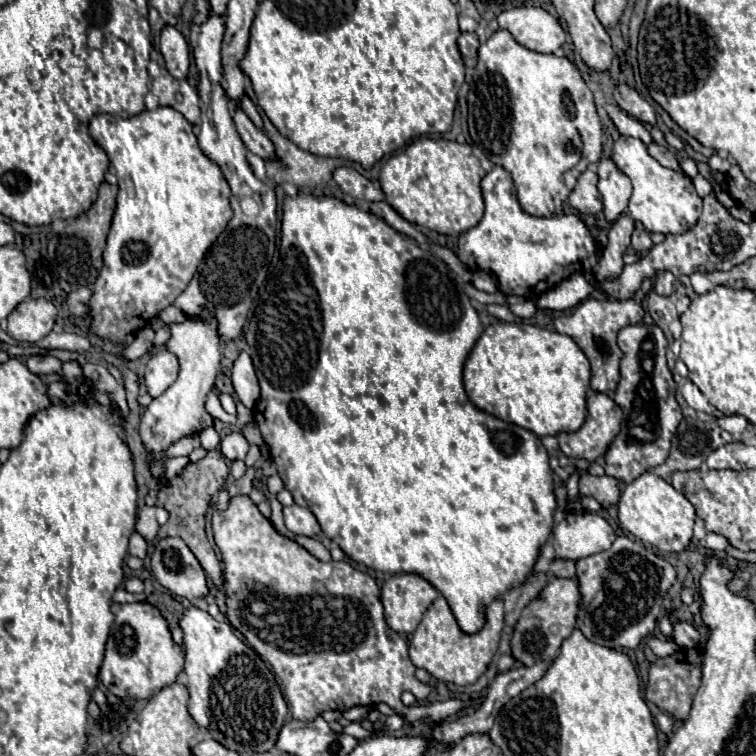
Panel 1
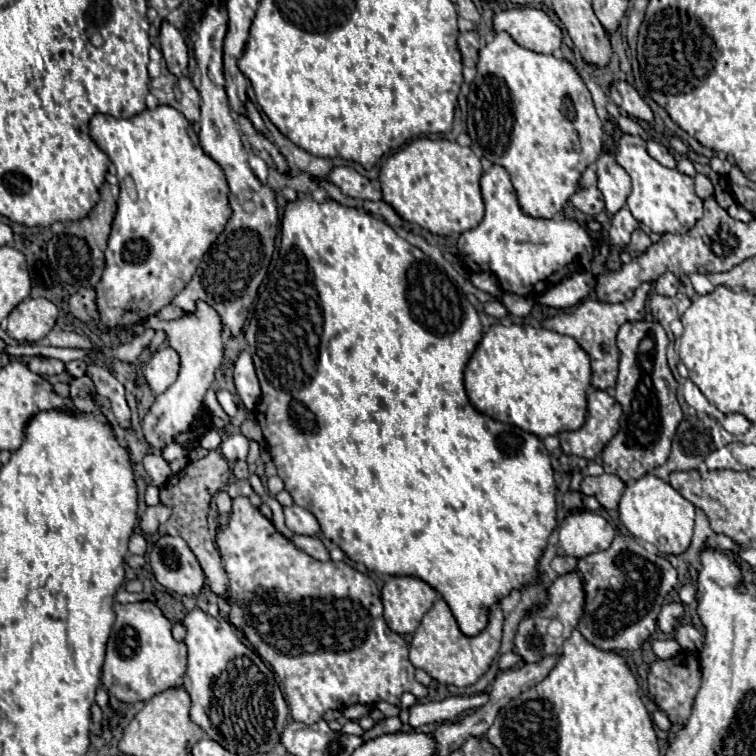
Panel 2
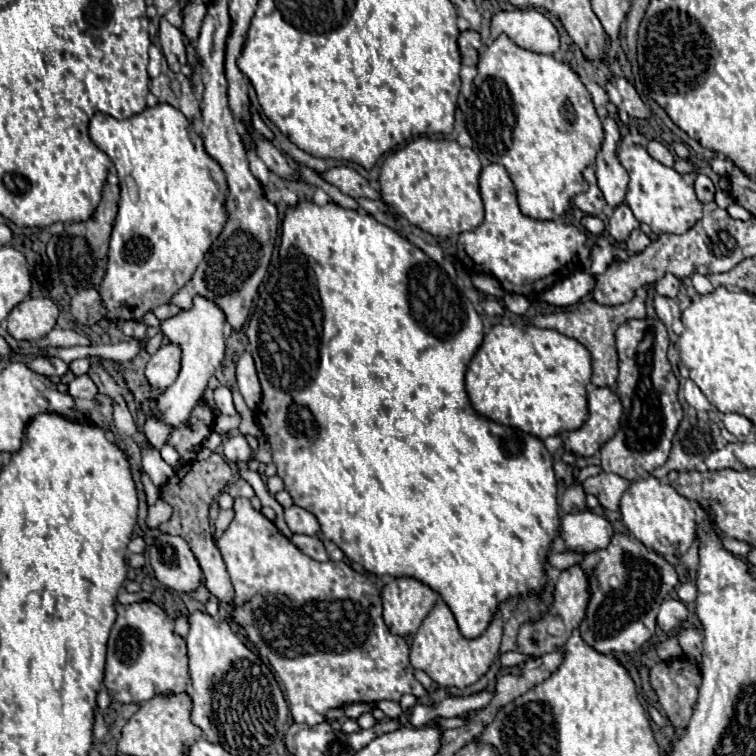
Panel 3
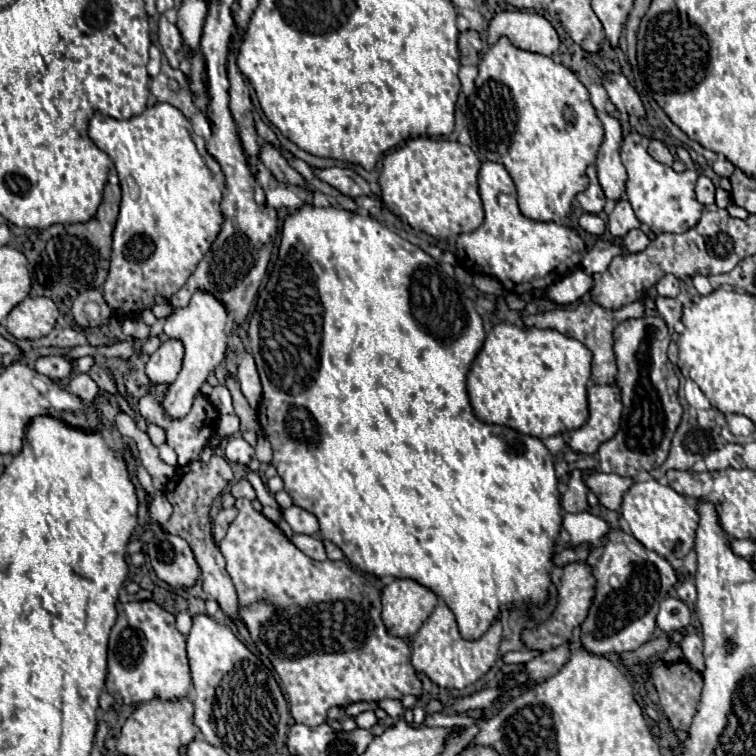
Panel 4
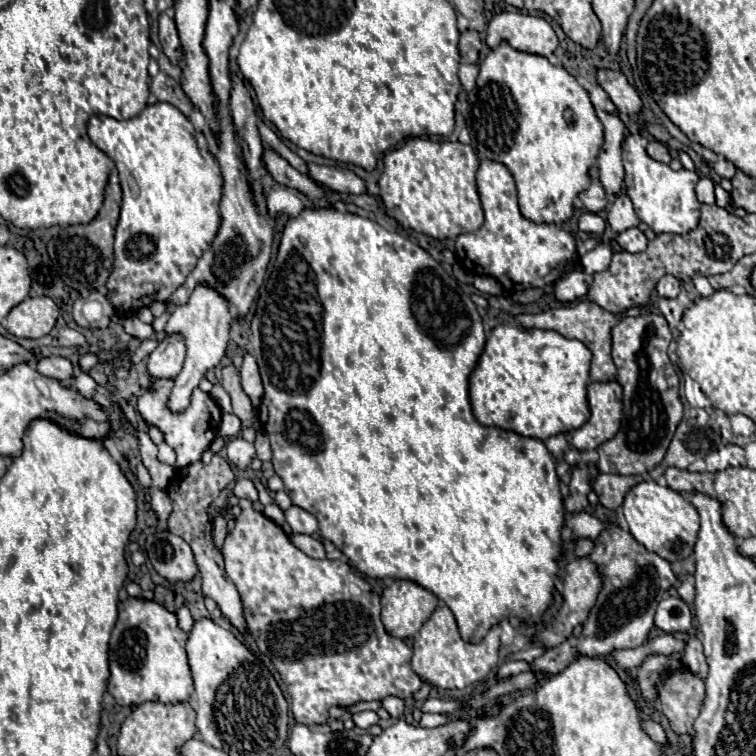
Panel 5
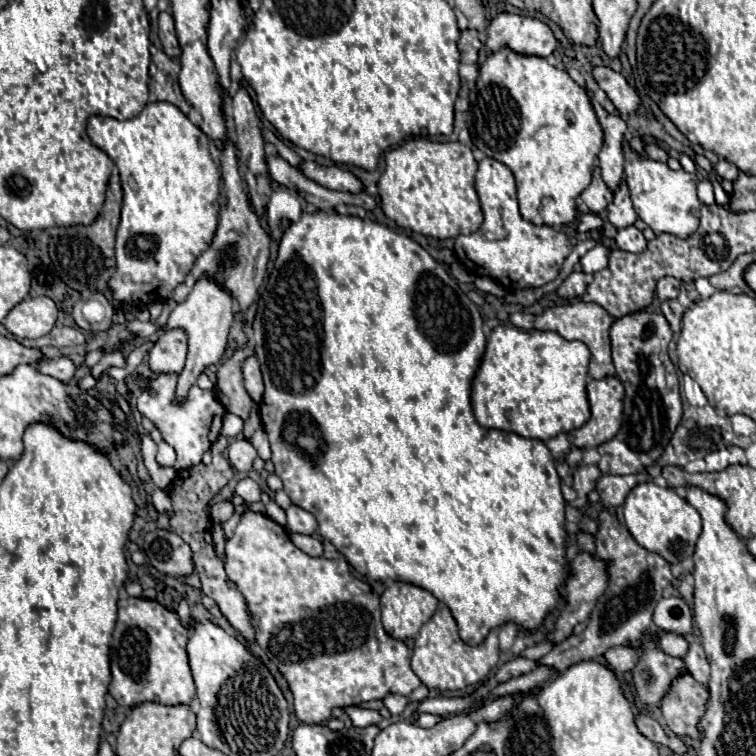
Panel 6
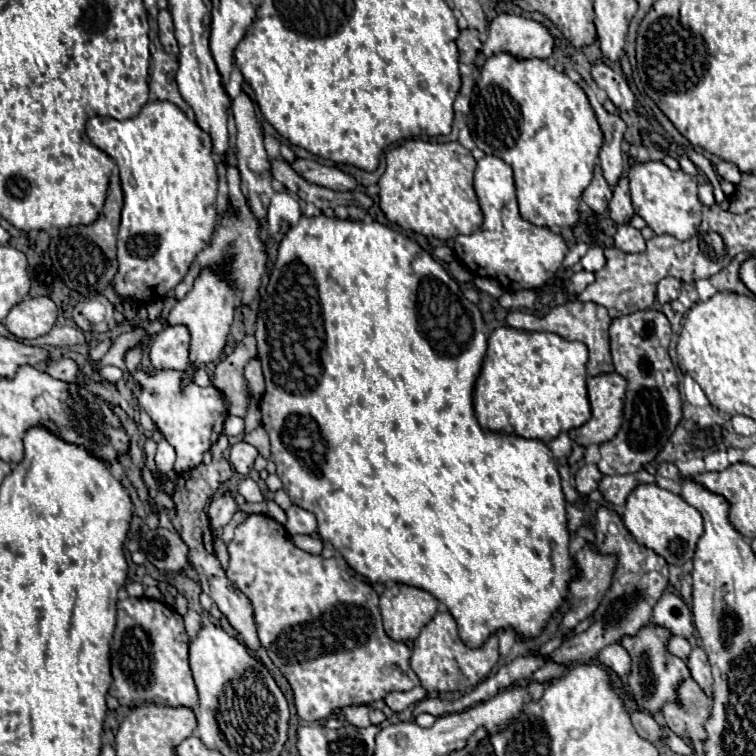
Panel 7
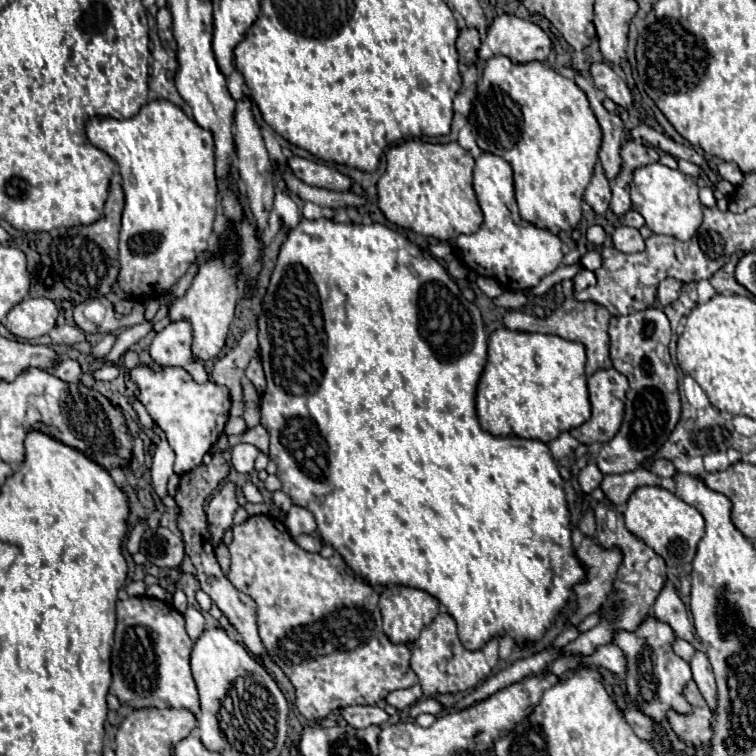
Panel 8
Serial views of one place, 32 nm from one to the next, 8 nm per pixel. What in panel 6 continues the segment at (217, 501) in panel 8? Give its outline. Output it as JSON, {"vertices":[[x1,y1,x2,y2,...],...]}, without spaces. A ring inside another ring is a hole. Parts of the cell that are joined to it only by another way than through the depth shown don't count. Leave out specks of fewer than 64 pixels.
{"vertices":[[232,500,216,502,216,504,212,504,212,508,210,508,210,518,212,518,214,524,224,524,232,514,234,514,234,504,232,504]]}

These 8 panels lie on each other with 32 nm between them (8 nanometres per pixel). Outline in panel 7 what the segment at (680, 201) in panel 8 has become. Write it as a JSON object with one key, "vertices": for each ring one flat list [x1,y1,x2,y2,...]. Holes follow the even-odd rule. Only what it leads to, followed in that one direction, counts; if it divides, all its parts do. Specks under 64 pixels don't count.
{"vertices":[[662,162,636,164,628,168,630,194,634,212,640,214,654,234,670,234,678,240,688,240,698,232,702,220,702,204,698,200,698,182,682,170,670,170]]}

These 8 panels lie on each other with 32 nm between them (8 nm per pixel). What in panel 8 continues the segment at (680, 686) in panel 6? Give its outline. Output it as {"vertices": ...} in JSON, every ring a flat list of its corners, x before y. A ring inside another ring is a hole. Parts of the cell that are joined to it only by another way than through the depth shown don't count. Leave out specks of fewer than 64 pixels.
{"vertices":[[694,682,688,684,686,688,686,698,694,706,692,716,680,716,676,712,668,712,668,722,670,728,684,740,686,744,708,744,712,740,712,712,708,704,704,704,704,698,700,696,700,690,696,688]]}

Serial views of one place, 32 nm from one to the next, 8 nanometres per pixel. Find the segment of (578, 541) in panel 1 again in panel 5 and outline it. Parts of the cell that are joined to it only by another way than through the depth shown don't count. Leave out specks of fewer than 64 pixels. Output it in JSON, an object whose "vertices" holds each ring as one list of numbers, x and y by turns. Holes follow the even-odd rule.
{"vertices":[[586,512,572,516,572,520,568,520,568,526,572,528,574,538,586,536,586,538,592,538,592,540,596,540,596,536,600,534,600,528,604,528,604,524,598,518,594,518]]}

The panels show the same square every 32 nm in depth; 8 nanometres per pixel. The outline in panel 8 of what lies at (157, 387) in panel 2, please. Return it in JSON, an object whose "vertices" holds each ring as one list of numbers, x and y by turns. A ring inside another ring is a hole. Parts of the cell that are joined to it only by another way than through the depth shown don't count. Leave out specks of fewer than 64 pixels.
{"vertices":[[188,320,170,322,156,332,150,344,150,356,160,366,182,366,199,384,208,380,203,362,192,356,192,326]]}

